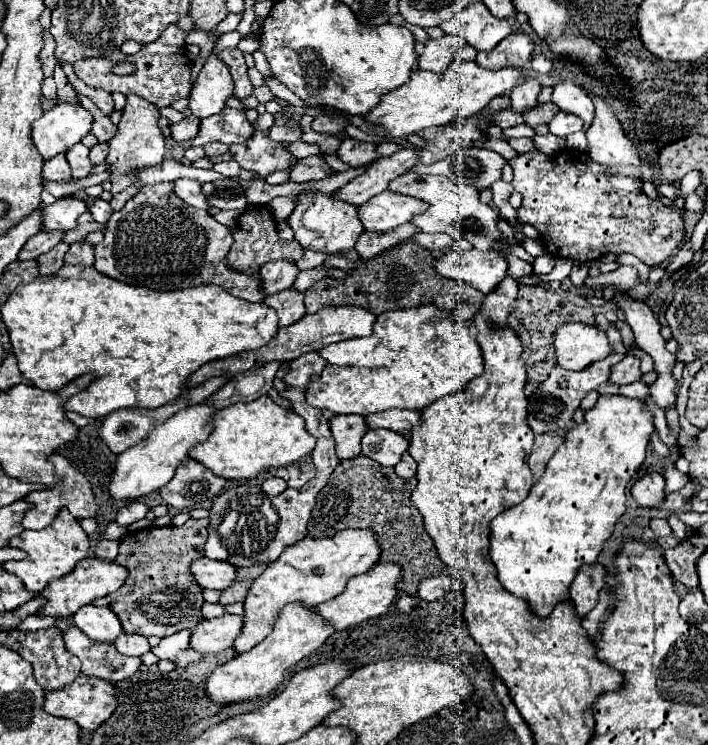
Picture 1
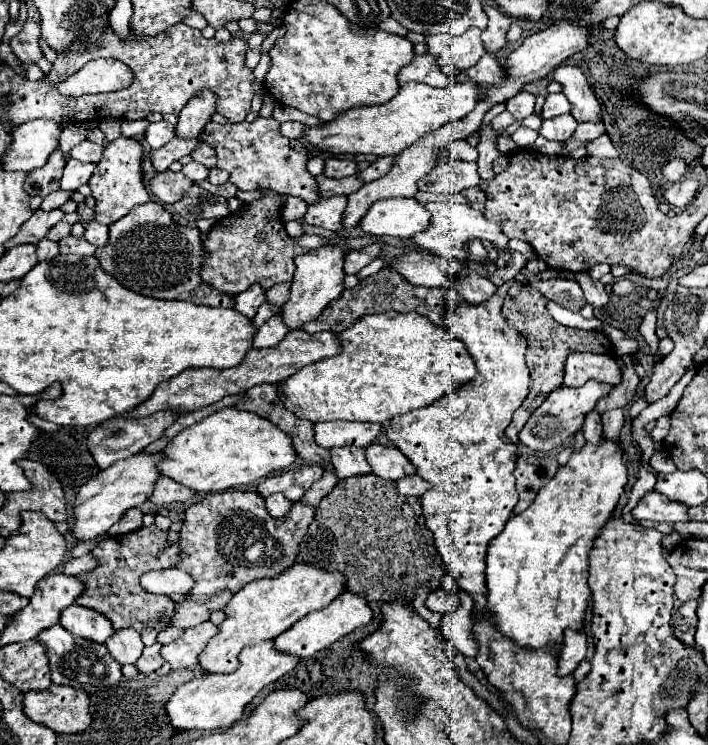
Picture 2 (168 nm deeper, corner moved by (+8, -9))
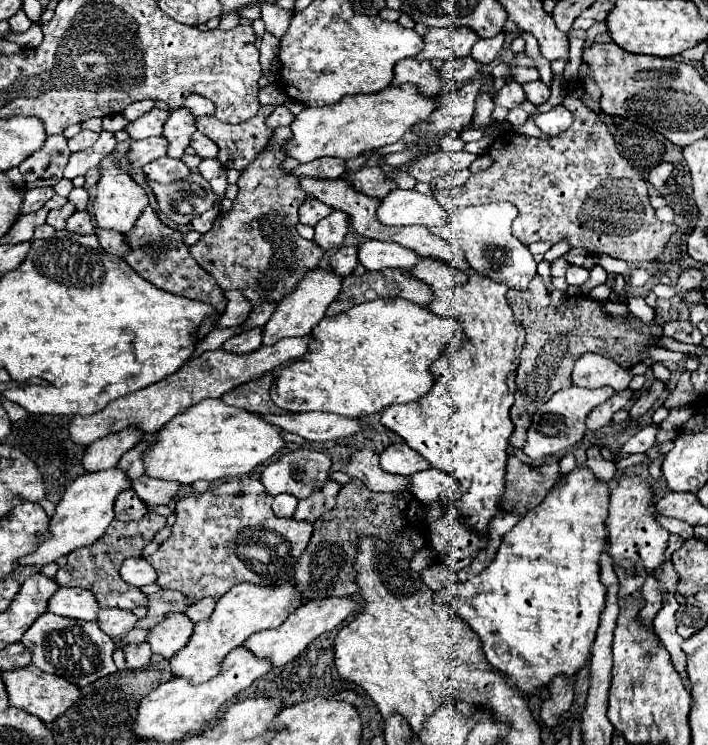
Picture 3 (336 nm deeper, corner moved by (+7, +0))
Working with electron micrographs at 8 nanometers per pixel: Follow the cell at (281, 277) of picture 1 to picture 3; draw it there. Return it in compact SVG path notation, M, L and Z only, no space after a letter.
M227 291L225 299L227 299L227 307L225 307L225 313L219 317L219 321L215 323L217 329L241 325L251 311L251 305L245 301L243 293L239 291Z

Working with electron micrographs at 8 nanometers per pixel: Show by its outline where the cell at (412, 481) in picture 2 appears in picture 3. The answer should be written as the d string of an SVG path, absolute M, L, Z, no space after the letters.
M427 469L411 475L411 493L421 501L421 503L431 503L437 501L437 497L445 491L455 491L459 485L455 477L449 473L443 473L439 469Z

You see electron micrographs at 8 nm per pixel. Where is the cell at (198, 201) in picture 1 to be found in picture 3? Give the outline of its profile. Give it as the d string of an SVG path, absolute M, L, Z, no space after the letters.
M167 155L143 165L143 173L157 183L173 183L191 175L187 165L181 159L171 159Z

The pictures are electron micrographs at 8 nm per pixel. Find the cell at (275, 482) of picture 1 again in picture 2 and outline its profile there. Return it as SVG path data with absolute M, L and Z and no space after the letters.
M272 494L272 496L266 498L264 502L266 502L268 514L274 516L274 518L282 518L284 514L288 514L288 510L290 510L290 506L292 506L292 502L290 502L286 496L282 496L282 494Z

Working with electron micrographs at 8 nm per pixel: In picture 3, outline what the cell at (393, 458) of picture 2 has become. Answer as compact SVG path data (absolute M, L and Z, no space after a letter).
M407 443L391 445L381 453L381 469L387 473L411 475L417 471L425 471L429 467L431 465L417 451L413 451Z

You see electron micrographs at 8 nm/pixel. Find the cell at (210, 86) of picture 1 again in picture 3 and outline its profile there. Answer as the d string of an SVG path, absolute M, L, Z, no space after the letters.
M181 107L177 111L171 111L171 117L163 129L163 137L167 139L167 155L179 159L185 153L185 147L189 145L189 139L195 131L195 117L187 109Z

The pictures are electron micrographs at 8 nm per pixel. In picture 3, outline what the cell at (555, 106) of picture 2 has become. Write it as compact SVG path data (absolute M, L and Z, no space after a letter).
M531 81L531 83L523 83L523 91L525 91L525 97L529 103L533 105L541 105L549 99L551 91L547 85L543 85L541 81Z

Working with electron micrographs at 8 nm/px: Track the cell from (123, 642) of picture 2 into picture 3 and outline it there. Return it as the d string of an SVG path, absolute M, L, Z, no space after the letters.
M99 609L97 621L109 637L121 637L135 627L137 617L125 609Z

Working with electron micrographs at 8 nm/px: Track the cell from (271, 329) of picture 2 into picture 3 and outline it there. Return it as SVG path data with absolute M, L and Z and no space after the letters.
M261 327L251 329L251 331L243 331L243 333L227 339L221 345L221 349L229 351L229 353L251 353L261 347L261 333L263 333Z

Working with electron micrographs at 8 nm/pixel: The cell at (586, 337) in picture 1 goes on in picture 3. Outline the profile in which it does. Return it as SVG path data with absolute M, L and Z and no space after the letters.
M585 353L573 369L573 383L587 389L613 387L615 391L623 391L629 387L633 379L629 369L619 367L613 359L607 359L597 353Z

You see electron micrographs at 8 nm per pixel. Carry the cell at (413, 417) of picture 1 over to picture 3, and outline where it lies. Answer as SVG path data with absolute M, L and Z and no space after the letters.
M281 413L261 417L267 419L267 423L291 431L307 441L335 441L337 437L347 437L359 431L357 419L347 419L333 413Z

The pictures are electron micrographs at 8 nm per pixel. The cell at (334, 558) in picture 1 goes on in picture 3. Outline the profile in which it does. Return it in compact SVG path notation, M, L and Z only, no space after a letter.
M251 583L235 585L217 601L215 611L207 621L195 623L189 645L185 645L179 653L175 653L175 657L169 659L173 677L183 677L197 685L203 681L209 681L219 673L219 663L223 661L223 657L235 647L243 645L243 641L249 635L261 629L279 627L301 605L299 597L301 595L293 583L279 585L279 587L259 587Z

